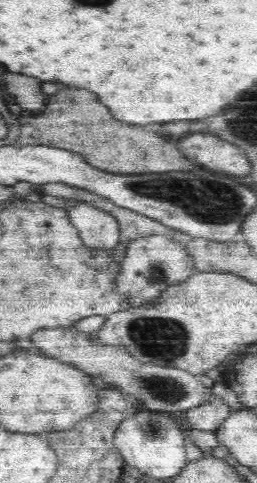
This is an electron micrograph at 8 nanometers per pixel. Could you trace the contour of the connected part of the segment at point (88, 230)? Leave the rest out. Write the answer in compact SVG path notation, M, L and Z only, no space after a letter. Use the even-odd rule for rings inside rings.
M69 199L69 209L73 209L73 223L89 245L113 248L119 242L119 220L108 211L92 203L73 199Z

